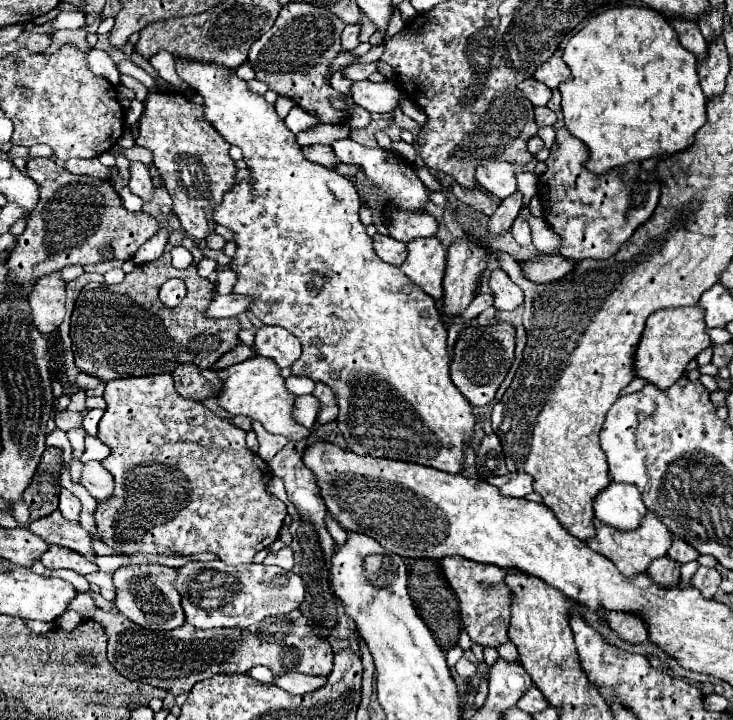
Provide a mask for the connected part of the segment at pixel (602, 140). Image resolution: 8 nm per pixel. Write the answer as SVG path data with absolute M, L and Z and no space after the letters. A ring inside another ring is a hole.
M616 6L616 8L608 8L604 10L602 14L598 14L596 18L592 18L576 36L570 38L570 42L566 44L564 48L564 54L562 54L564 62L568 64L568 68L572 70L572 80L560 84L560 94L562 94L562 112L564 112L564 122L566 122L566 128L572 132L572 136L576 136L578 140L582 140L592 156L590 156L590 172L606 172L614 166L622 166L622 164L628 164L628 162L636 162L636 160L644 160L644 158L652 158L652 156L658 156L658 154L674 154L674 152L680 152L684 148L688 148L694 140L694 134L698 132L698 128L706 122L706 96L700 88L700 82L698 82L698 70L696 70L696 56L692 56L692 52L688 52L680 40L678 40L678 34L676 30L672 28L672 24L668 22L666 16L662 16L660 12L652 10L652 8L646 8L646 6Z

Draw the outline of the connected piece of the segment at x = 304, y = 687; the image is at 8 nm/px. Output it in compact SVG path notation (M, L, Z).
M286 672L286 674L276 674L274 676L274 682L282 688L282 690L286 690L286 692L290 692L290 694L306 694L306 692L310 692L310 690L314 690L314 688L318 688L320 684L324 684L324 680L326 678L316 678L316 676L304 676L304 674L298 674L298 672Z

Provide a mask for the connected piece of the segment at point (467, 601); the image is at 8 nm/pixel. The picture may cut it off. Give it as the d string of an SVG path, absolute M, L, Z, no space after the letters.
M460 556L444 558L442 570L444 570L444 576L450 582L452 590L458 596L460 616L462 616L464 628L468 630L472 642L478 642L482 646L494 646L494 648L508 642L510 590L504 582L506 570L492 566L492 564L480 564L480 562L474 562L474 560L466 560L466 558L460 558Z

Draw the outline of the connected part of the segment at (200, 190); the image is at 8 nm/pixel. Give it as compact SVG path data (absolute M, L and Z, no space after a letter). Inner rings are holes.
M150 92L144 104L144 114L138 124L138 146L154 152L154 166L158 168L174 206L180 198L182 214L176 214L184 232L196 240L206 240L214 234L214 208L222 196L236 184L236 164L230 158L230 144L224 136L204 118L204 106L186 100L182 94Z

